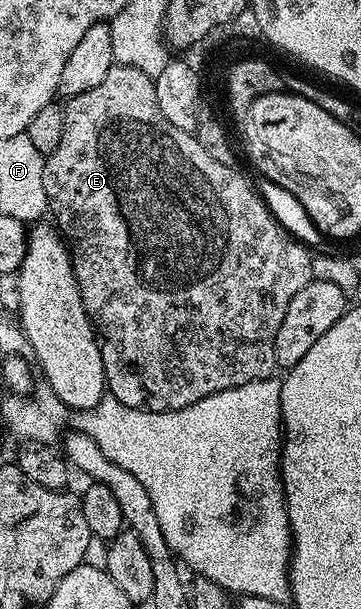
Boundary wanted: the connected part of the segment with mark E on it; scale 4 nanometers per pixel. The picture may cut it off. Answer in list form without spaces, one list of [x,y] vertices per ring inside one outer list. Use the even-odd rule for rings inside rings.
[[[114,63],[103,83],[91,87],[91,91],[83,91],[83,95],[68,98],[63,108],[63,140],[53,153],[46,156],[43,188],[47,191],[49,213],[54,217],[52,220],[73,258],[73,274],[81,292],[83,307],[99,338],[108,396],[119,399],[119,403],[132,409],[166,413],[191,407],[191,403],[199,403],[199,399],[207,399],[207,395],[273,377],[279,369],[275,359],[275,335],[279,335],[279,323],[283,323],[283,315],[287,315],[291,299],[295,299],[295,295],[299,295],[299,291],[303,291],[303,287],[314,280],[314,254],[309,253],[303,242],[296,241],[287,230],[281,229],[272,211],[265,206],[264,199],[240,173],[240,168],[211,159],[211,155],[199,147],[193,133],[167,123],[163,111],[159,111],[155,80],[143,71]]]

